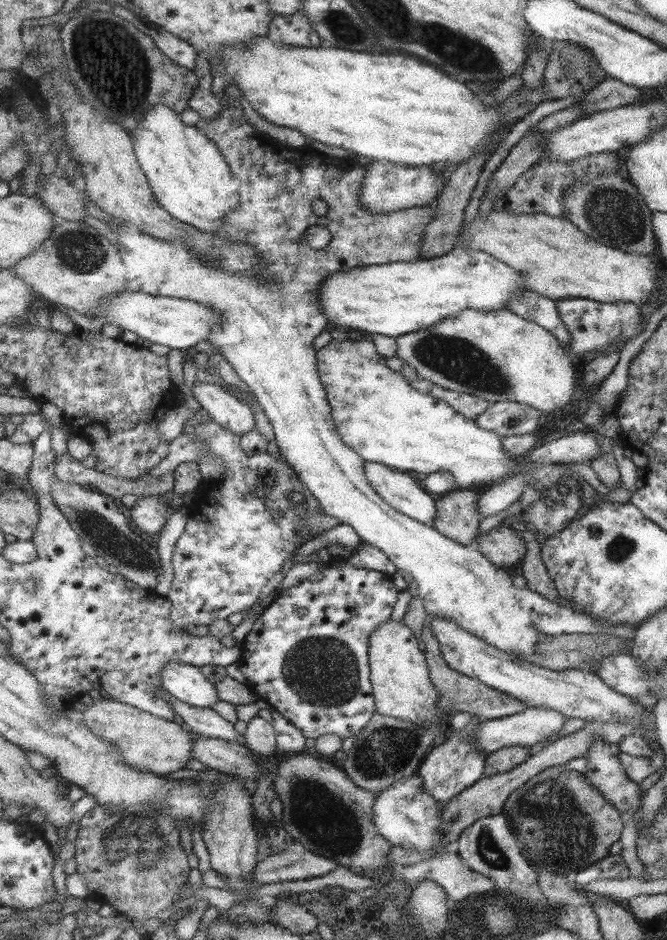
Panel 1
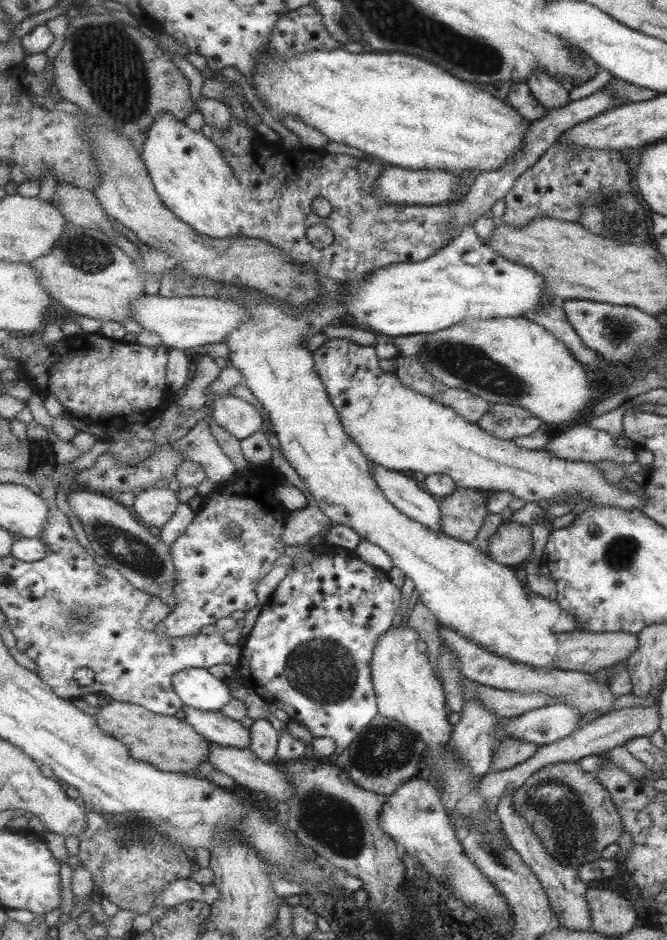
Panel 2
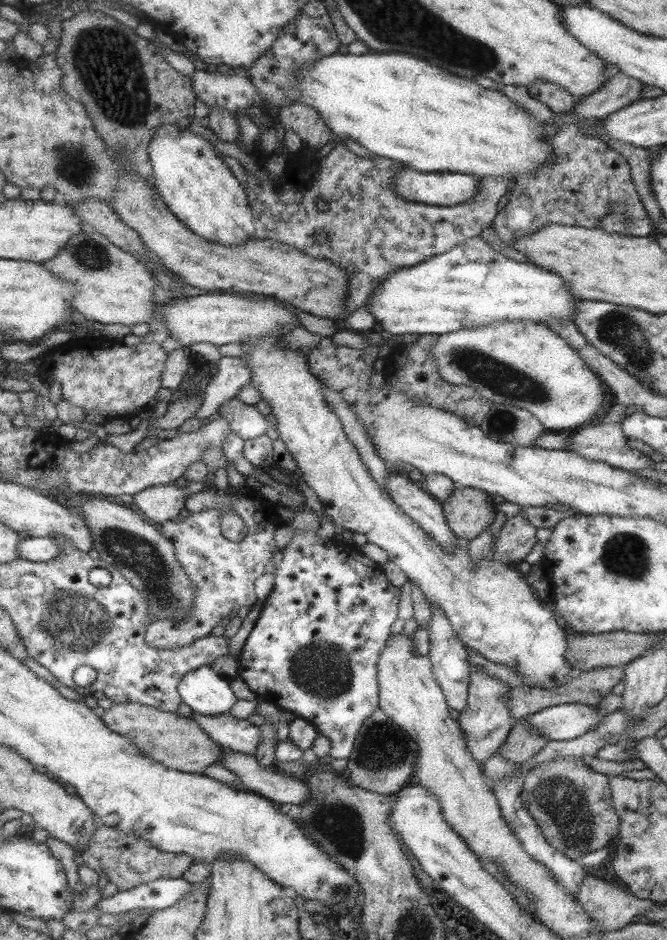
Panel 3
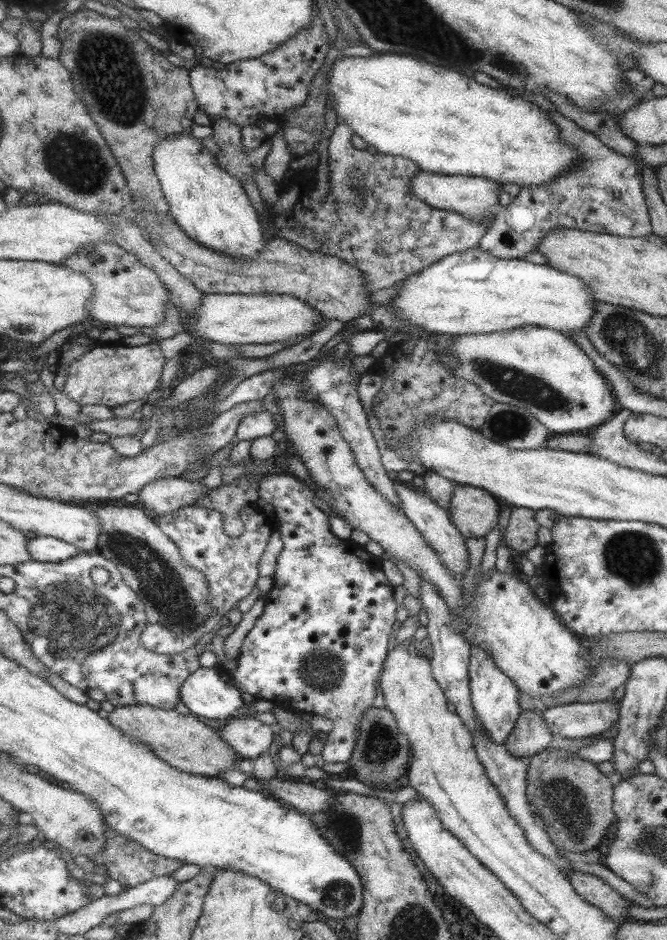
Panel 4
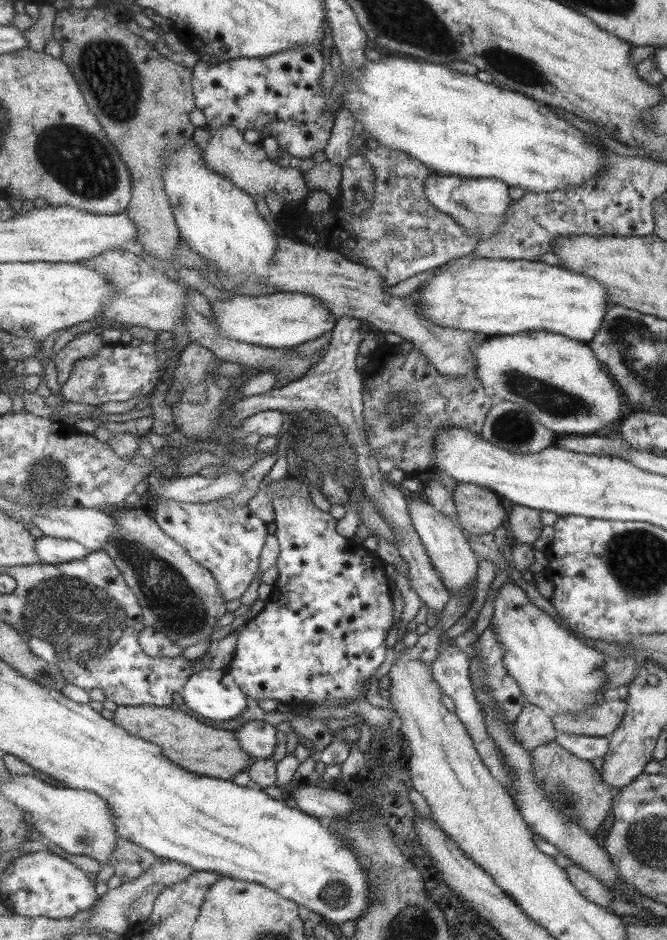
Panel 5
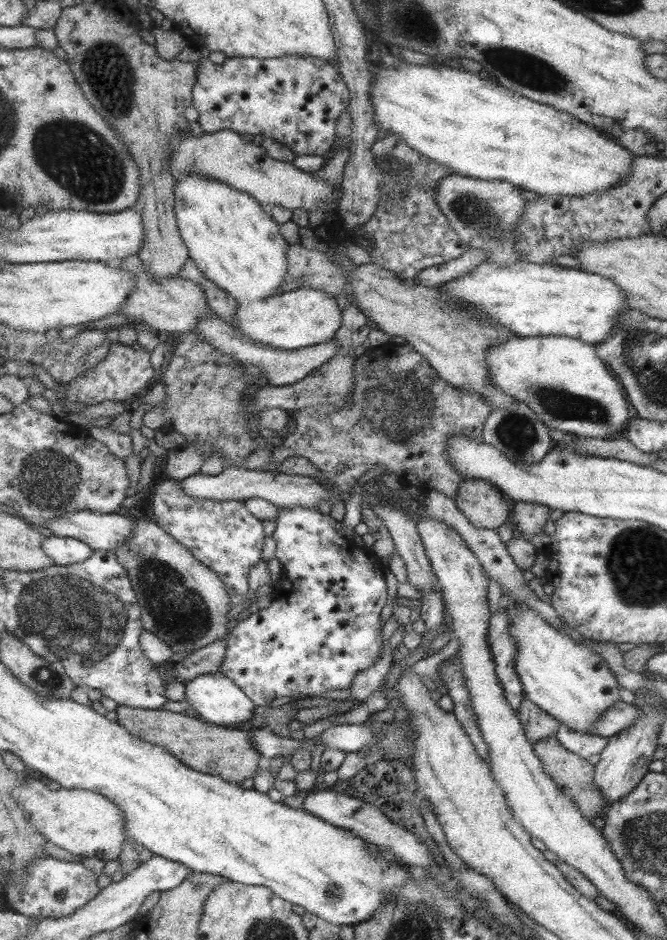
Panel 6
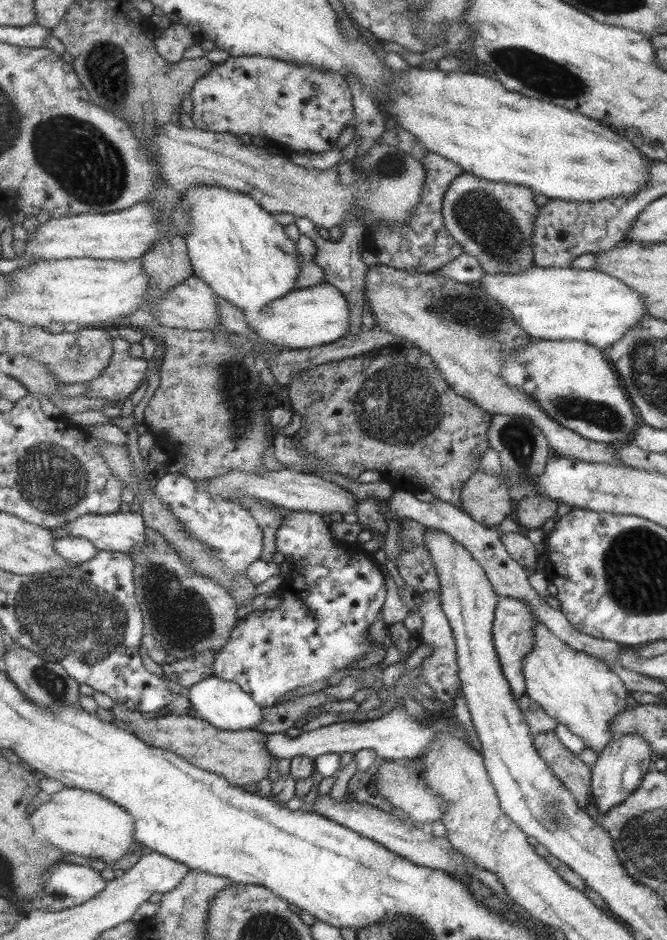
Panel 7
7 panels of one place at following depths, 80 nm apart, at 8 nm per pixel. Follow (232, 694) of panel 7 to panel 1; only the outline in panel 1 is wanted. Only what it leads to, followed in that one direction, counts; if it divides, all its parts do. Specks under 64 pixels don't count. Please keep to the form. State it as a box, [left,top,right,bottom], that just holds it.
[161,661,219,707]

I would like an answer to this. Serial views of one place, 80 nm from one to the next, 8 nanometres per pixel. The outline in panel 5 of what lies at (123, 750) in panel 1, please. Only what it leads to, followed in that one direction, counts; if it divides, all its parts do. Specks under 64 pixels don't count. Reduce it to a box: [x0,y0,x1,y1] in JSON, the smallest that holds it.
[112,705,256,780]

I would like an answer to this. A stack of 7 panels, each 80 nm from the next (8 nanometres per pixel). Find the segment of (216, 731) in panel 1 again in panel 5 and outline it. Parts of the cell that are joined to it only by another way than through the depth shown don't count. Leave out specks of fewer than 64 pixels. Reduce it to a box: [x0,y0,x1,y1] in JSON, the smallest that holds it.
[235,720,277,760]

